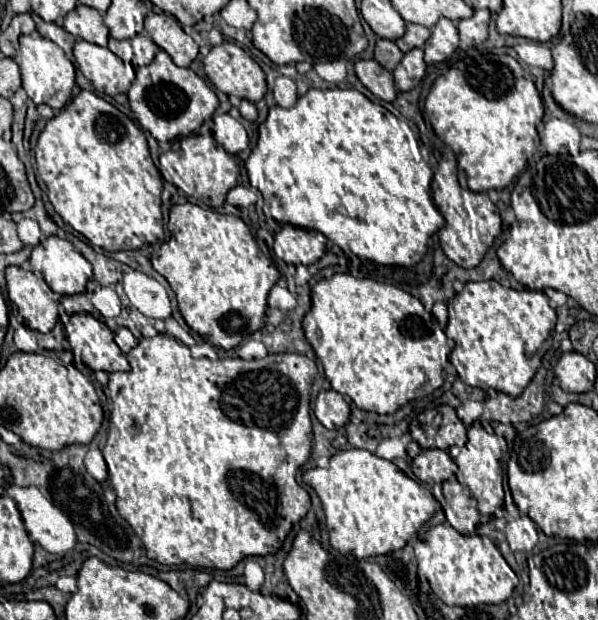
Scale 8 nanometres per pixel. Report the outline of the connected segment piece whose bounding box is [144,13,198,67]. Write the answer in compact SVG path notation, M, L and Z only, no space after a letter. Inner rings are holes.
M152 13L144 19L144 29L150 39L174 59L178 67L188 67L196 59L198 45L182 31L180 23L172 15Z

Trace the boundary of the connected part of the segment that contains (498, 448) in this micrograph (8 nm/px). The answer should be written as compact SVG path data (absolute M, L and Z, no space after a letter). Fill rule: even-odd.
M475 422L468 428L467 437L468 441L464 451L462 451L462 455L457 456L455 459L458 467L456 478L459 483L472 491L472 495L478 501L478 511L482 515L492 515L504 503L501 458L503 455L502 449L508 449L508 444L503 437L495 433L490 434L486 432L478 422ZM460 461L464 461L464 463L460 463Z

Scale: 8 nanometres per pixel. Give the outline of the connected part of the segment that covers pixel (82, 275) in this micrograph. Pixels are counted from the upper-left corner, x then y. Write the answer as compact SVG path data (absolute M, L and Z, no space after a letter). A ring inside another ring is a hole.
M46 237L30 255L30 265L40 271L54 293L78 295L86 289L92 277L92 265L72 247L70 241L60 237Z

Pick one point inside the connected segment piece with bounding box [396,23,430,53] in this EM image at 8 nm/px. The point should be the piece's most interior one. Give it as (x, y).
(416, 35)

